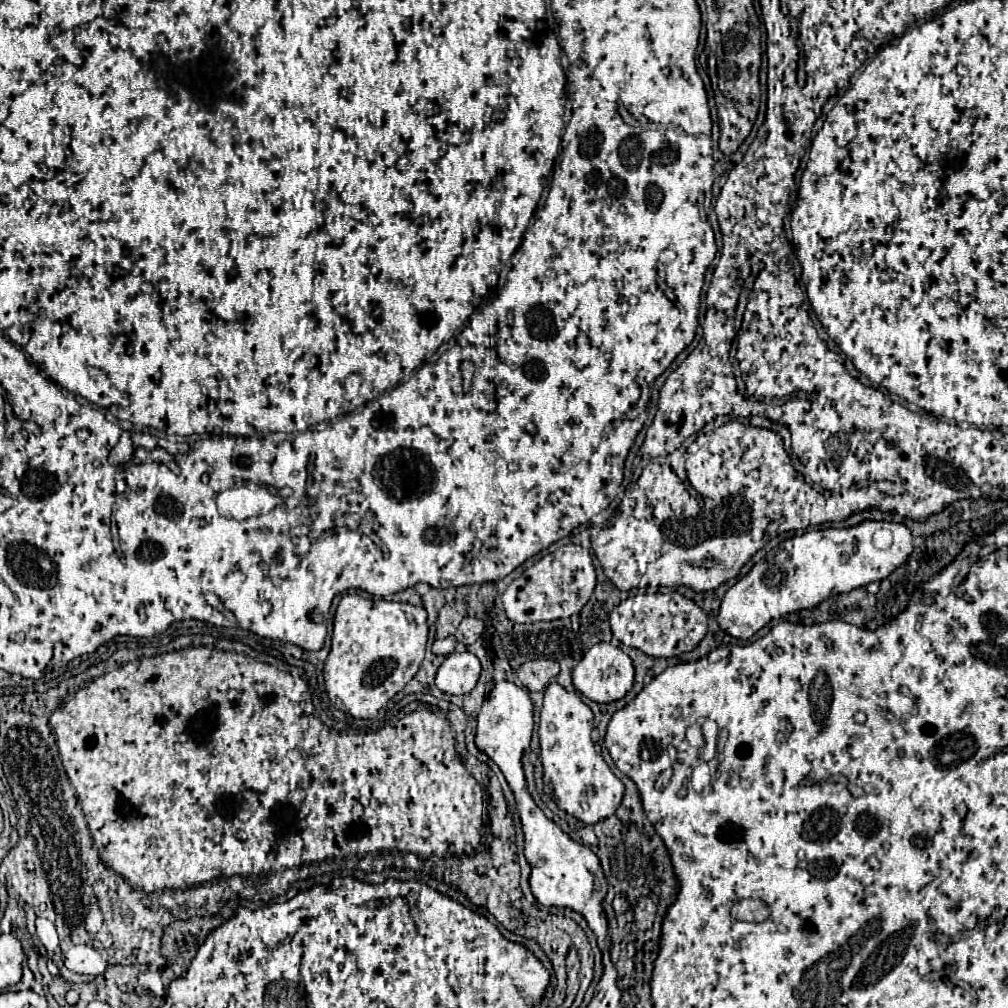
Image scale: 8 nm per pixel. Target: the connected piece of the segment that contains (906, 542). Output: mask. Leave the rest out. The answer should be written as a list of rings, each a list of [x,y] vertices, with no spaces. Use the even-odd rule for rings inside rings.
[[[862,522],[854,528],[806,532],[802,536],[784,540],[780,550],[754,564],[754,568],[726,592],[716,620],[728,636],[748,640],[774,618],[816,608],[820,602],[832,596],[888,578],[896,568],[908,562],[910,554],[912,534],[904,524],[896,522]],[[883,531],[890,543],[877,548],[872,540],[876,534],[883,536]]]

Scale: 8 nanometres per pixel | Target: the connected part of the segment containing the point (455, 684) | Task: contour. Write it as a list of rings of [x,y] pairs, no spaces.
[[[452,652],[438,668],[436,686],[444,694],[470,694],[480,678],[480,660],[470,652]]]

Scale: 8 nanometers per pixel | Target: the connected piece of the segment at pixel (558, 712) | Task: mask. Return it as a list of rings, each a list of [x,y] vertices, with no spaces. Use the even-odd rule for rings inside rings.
[[[548,684],[540,712],[540,758],[544,764],[544,782],[552,786],[552,796],[560,810],[592,826],[610,818],[624,798],[624,784],[612,774],[604,758],[596,752],[590,738],[594,728],[592,710],[578,694],[566,692],[560,684]]]

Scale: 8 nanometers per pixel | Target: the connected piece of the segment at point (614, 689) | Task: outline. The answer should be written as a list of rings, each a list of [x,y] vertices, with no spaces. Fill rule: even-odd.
[[[600,642],[584,654],[580,664],[572,672],[572,680],[574,680],[574,688],[588,700],[594,700],[600,704],[606,704],[612,700],[622,700],[632,690],[632,684],[634,684],[632,660],[618,646]]]

